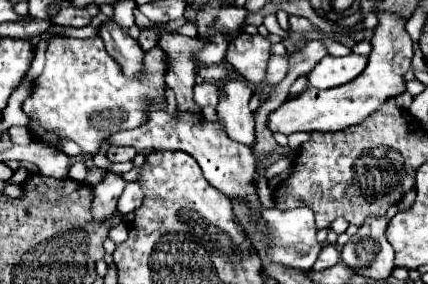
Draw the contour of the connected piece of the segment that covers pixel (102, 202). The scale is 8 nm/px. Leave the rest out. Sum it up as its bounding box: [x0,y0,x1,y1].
[91,172,125,223]

